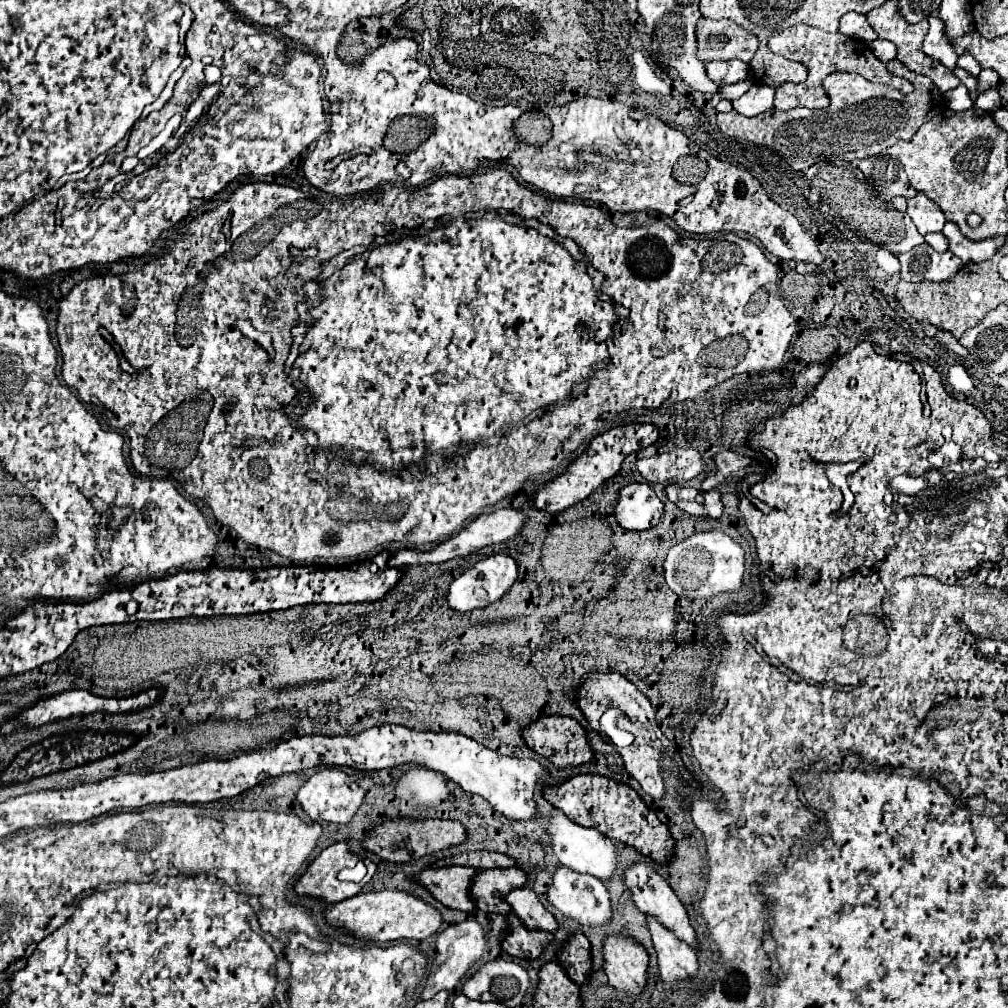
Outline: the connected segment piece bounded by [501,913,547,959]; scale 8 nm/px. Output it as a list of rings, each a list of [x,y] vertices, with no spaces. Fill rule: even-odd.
[[[513,913],[507,915],[509,931],[501,941],[503,951],[521,959],[535,959],[541,955],[547,939],[537,939],[537,931],[529,931]]]

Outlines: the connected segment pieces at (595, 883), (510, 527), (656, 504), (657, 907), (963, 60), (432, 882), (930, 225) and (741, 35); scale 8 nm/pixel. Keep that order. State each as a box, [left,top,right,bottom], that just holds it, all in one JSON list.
[[547,865,611,925],[389,509,525,569],[613,483,663,531],[623,863,697,949],[957,55,981,77],[413,867,477,911],[907,193,945,235],[697,17,759,63]]

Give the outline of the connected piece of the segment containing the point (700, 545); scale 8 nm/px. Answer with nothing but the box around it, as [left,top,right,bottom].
[663,531,745,599]

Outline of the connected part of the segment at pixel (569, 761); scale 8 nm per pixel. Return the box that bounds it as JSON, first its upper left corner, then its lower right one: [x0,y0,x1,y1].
[523,715,593,769]

